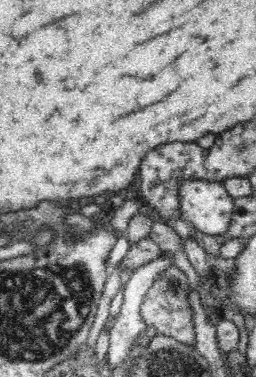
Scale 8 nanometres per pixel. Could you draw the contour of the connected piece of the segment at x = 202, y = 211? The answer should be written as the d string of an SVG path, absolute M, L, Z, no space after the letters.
M178 179L179 217L208 235L229 230L234 202L222 182Z

